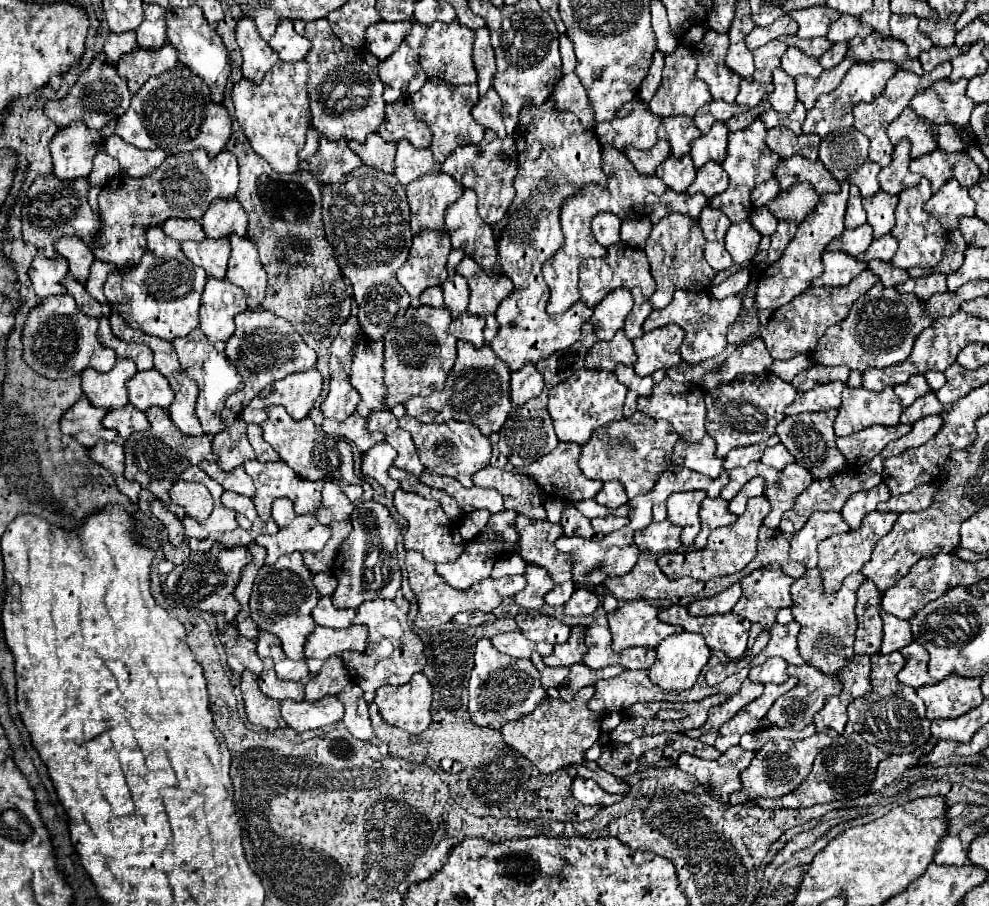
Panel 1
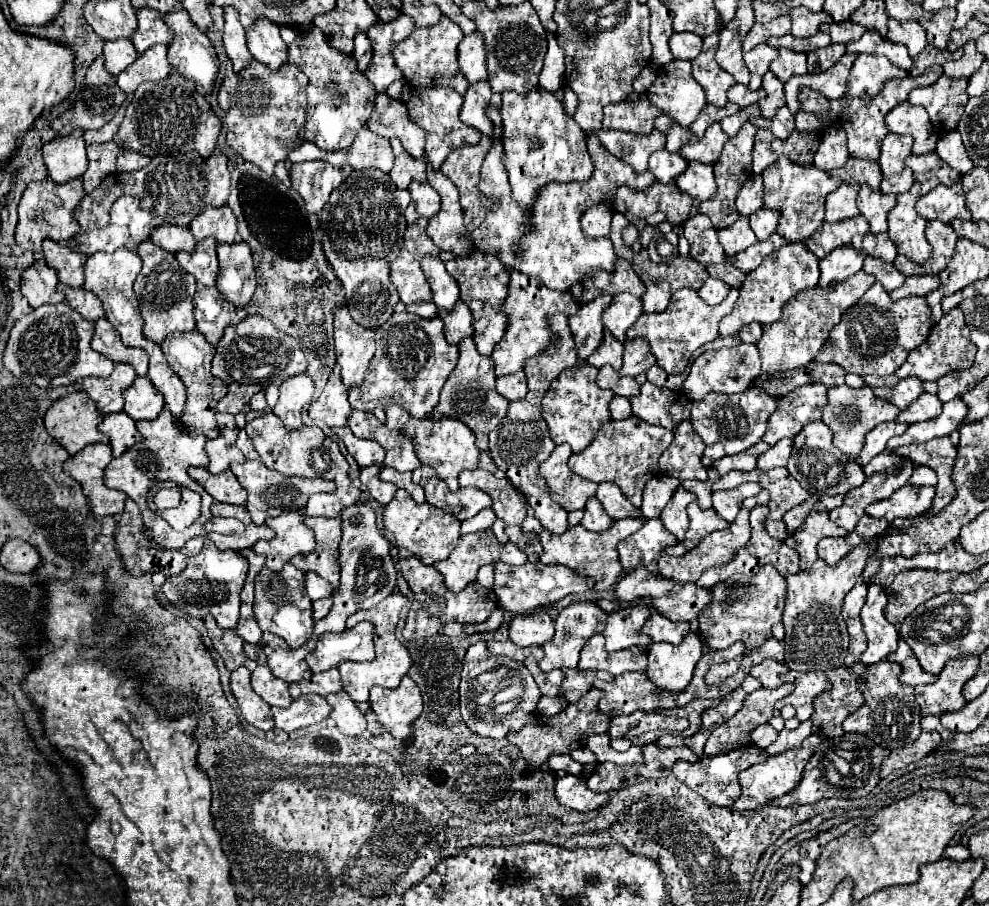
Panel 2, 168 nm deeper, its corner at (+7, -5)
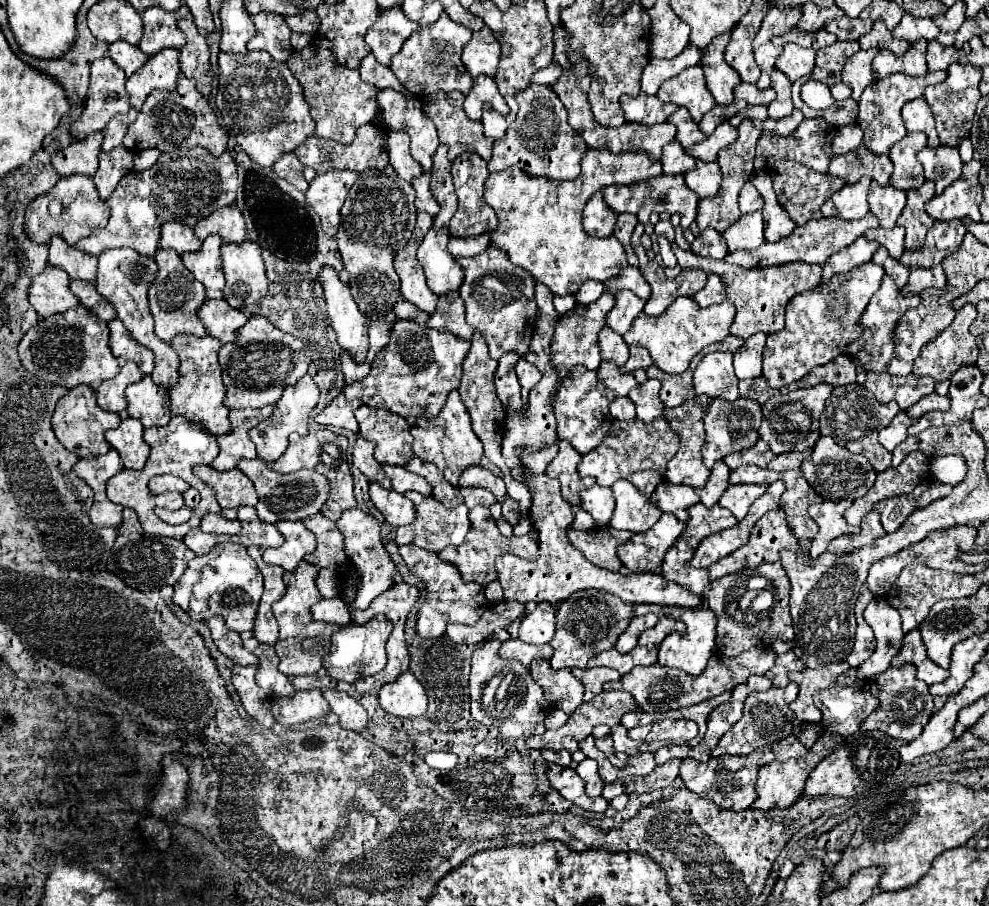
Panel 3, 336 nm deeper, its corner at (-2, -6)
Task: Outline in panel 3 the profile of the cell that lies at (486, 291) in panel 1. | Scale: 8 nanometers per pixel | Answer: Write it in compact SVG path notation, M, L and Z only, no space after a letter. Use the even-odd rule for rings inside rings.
M491 244L477 256L461 256L459 262L465 272L459 296L465 302L469 326L483 334L485 342L489 344L489 354L495 360L499 360L507 352L523 356L525 350L529 350L537 318L535 278L527 270L513 266L507 254Z

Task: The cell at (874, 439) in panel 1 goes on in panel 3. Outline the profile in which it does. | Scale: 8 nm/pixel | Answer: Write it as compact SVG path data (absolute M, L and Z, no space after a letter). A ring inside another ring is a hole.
M899 412L889 426L885 426L879 432L879 442L883 448L887 448L889 452L893 452L893 448L897 444L901 444L907 438L907 428L913 424L913 420L909 420L909 416L905 412Z

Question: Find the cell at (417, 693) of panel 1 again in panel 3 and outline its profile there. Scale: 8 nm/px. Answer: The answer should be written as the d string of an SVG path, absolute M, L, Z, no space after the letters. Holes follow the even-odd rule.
M403 672L395 682L381 686L379 704L393 716L423 716L427 712L427 696L419 680L411 672Z

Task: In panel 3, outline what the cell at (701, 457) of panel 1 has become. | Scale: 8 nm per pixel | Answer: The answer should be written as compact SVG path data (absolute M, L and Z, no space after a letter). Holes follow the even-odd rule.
M703 394L701 396L695 396L691 398L689 402L677 406L677 408L667 408L665 414L669 414L667 422L669 426L673 428L673 432L677 432L679 436L679 450L675 454L675 458L667 464L667 480L673 482L673 484L689 484L693 488L701 488L707 484L709 480L709 470L705 468L705 464L701 462L701 446L705 442L705 430L703 430L703 416L705 416L705 410L709 406L709 402L713 402L713 398L705 398Z

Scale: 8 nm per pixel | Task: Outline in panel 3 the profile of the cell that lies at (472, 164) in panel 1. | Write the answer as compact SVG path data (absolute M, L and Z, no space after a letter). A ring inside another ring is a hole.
M461 154L459 158L453 160L451 176L453 176L453 184L455 184L455 194L459 200L457 212L449 222L451 236L453 238L471 238L471 236L481 236L481 234L497 228L497 218L493 216L493 208L489 204L485 204L485 200L483 200L483 182L489 176L487 162L481 160L479 154Z

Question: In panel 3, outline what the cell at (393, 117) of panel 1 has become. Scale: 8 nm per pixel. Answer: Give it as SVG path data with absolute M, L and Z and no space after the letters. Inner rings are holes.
M381 90L377 94L379 108L383 110L383 122L387 130L407 130L411 136L411 156L421 164L425 172L431 170L431 156L439 146L437 130L433 122L421 110L419 98L405 98L395 90Z

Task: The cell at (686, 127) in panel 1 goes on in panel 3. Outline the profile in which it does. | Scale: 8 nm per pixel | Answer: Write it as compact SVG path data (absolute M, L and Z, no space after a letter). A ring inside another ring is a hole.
M679 108L675 114L669 116L669 122L677 126L677 140L681 142L683 148L689 148L689 146L705 140L705 134L699 130L699 126L697 126L697 122L691 118L689 110Z

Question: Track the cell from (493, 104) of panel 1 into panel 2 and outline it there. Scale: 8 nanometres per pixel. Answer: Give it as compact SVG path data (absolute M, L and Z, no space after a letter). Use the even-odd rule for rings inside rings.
M478 81L476 85L468 87L468 93L464 95L464 105L460 111L460 121L464 125L476 127L482 135L488 135L488 137L492 137L492 131L494 131L492 121L484 113L490 101L490 95L492 95L490 85L486 81Z

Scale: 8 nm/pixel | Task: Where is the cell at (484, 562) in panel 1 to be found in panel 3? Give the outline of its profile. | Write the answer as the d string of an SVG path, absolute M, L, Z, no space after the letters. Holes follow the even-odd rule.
M473 508L469 512L469 518L471 518L471 528L465 536L465 542L461 546L447 546L445 550L441 550L439 558L441 560L447 560L447 562L453 562L463 580L467 582L477 582L481 586L487 586L493 582L495 578L495 558L501 556L501 554L517 554L521 558L527 558L527 560L533 560L537 558L537 542L533 542L527 534L525 536L511 536L511 538L505 538L499 530L497 530L497 524L495 520L491 518L489 514L489 508Z

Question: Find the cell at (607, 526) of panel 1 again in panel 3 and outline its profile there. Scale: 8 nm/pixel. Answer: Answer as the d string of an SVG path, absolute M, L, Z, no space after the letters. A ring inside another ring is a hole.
M595 484L593 488L581 490L579 498L581 498L581 508L589 512L601 526L607 526L611 522L615 510L615 498L611 488L603 488Z

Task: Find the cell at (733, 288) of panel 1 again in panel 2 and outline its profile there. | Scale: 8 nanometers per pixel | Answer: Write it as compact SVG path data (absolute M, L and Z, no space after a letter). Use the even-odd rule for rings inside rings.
M708 279L702 287L700 287L700 291L698 291L698 295L704 299L704 301L708 301L708 305L716 305L716 303L720 303L726 295L728 295L728 291L730 291L730 285L726 283L726 281L720 281L720 279Z

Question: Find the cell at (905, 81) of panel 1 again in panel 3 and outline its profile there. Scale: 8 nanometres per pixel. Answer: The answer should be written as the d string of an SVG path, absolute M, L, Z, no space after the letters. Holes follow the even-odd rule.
M927 72L921 78L913 78L907 74L889 74L889 78L875 80L873 84L869 84L859 98L859 116L857 116L859 126L865 130L865 146L875 154L887 154L891 150L891 146L907 134L903 120L901 120L903 104L907 104L915 98L921 98L925 86L939 84L945 78L947 78L945 72Z

